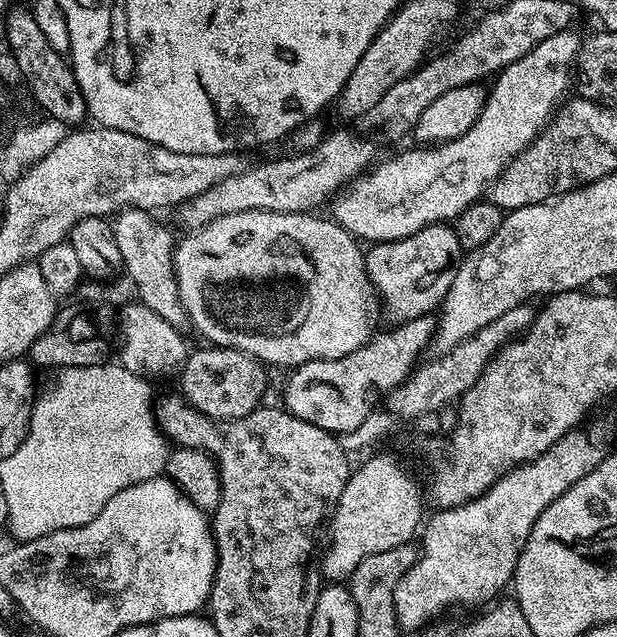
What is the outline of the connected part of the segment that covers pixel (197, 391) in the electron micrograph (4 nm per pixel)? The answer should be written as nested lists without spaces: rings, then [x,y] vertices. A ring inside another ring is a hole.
[[[202,345],[199,351],[191,350],[180,372],[182,388],[180,394],[186,402],[197,409],[199,415],[215,421],[243,419],[255,411],[263,402],[262,394],[266,391],[267,368],[231,347]]]

